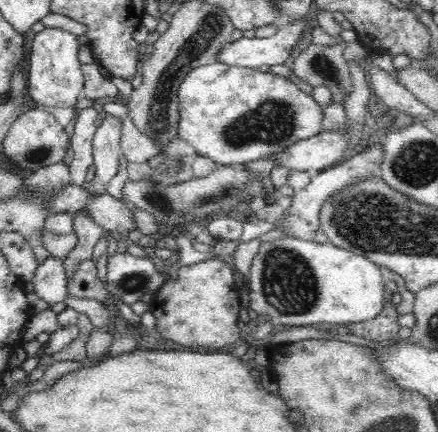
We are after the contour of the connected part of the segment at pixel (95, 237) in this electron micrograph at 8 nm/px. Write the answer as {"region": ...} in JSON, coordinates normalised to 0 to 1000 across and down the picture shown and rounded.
{"region":[[[194,486],[167,498],[169,537],[176,542],[176,572],[164,576],[144,602],[151,639],[167,641],[167,627],[180,618],[180,609],[212,595],[217,563],[244,539]]]}

